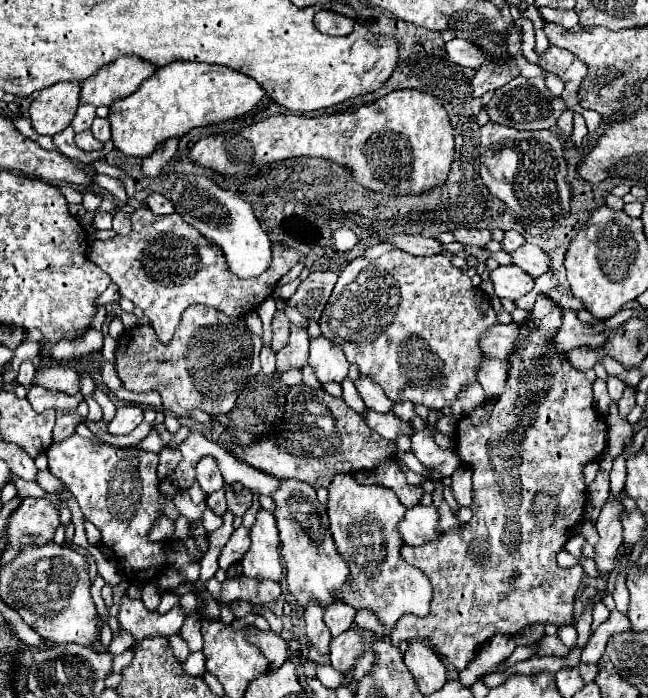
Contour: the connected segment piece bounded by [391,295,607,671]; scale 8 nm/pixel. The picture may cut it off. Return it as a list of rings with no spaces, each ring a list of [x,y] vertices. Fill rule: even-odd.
[[[537,295],[527,323],[519,325],[521,339],[517,339],[515,351],[507,357],[509,375],[505,391],[497,399],[487,399],[483,405],[475,407],[475,411],[459,423],[455,455],[473,471],[471,521],[447,529],[437,543],[401,549],[401,557],[413,567],[425,571],[431,579],[435,597],[429,617],[421,619],[415,615],[403,615],[391,633],[391,641],[399,645],[401,641],[427,639],[431,647],[457,671],[463,671],[475,657],[477,647],[497,633],[517,635],[533,623],[563,627],[573,621],[573,599],[583,569],[579,565],[561,569],[555,555],[565,547],[571,529],[583,519],[587,501],[583,467],[603,453],[607,423],[593,405],[591,381],[587,381],[585,373],[577,371],[569,363],[567,355],[555,347],[561,319],[563,311],[559,303]],[[513,571],[521,571],[521,579],[515,587],[509,583],[509,573]]]

